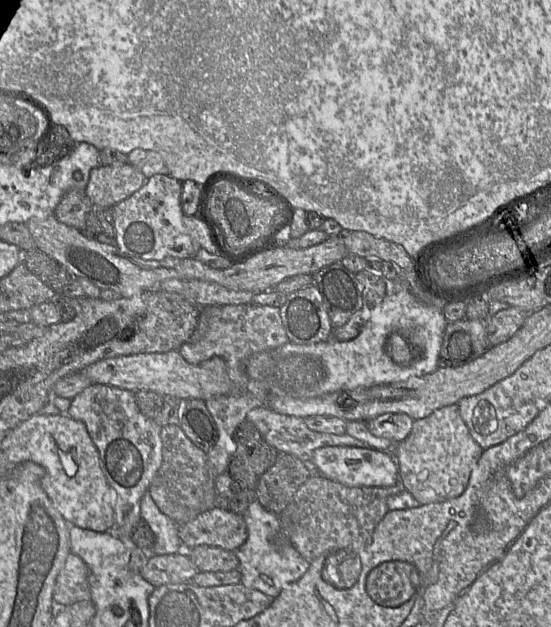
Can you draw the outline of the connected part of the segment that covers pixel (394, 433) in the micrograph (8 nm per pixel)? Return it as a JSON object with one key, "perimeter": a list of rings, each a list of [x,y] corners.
{"perimeter":[[[386,413],[366,421],[371,434],[393,443],[404,440],[411,432],[414,420],[403,413]]]}

